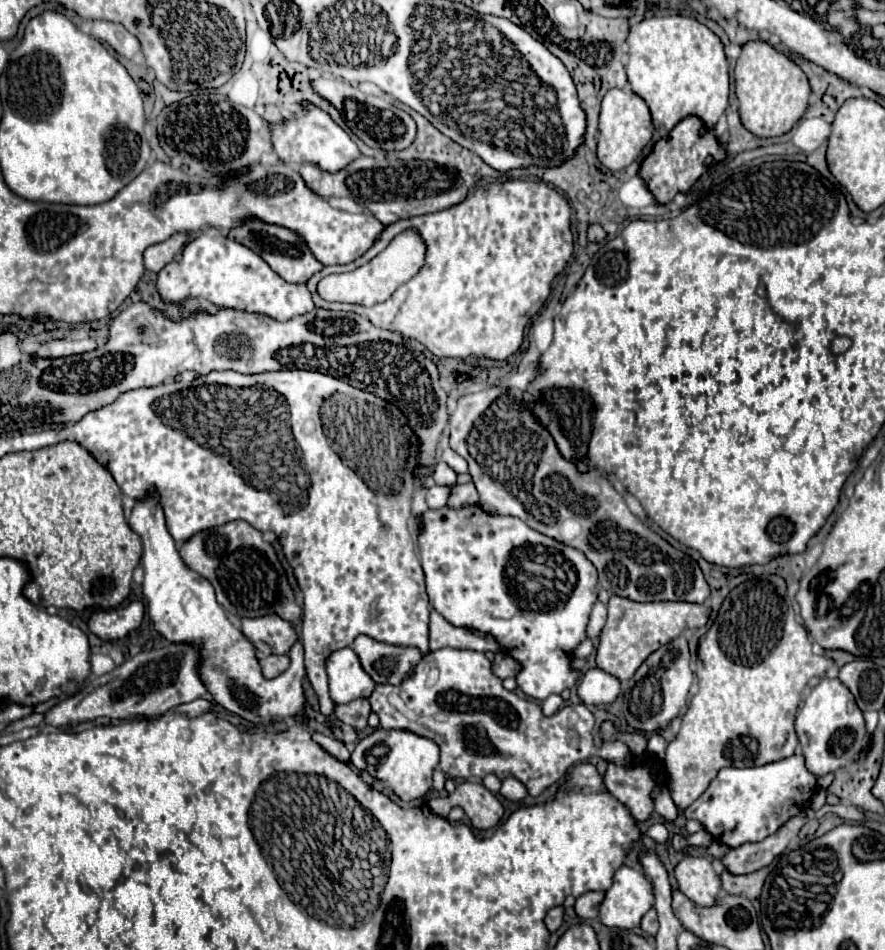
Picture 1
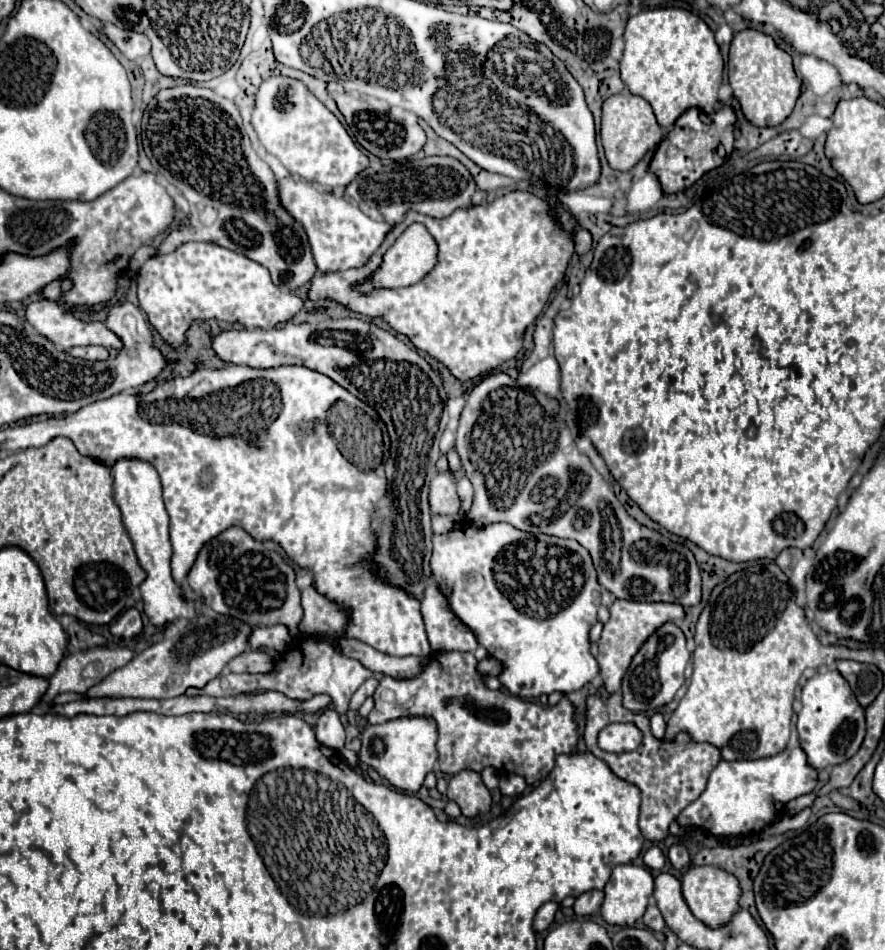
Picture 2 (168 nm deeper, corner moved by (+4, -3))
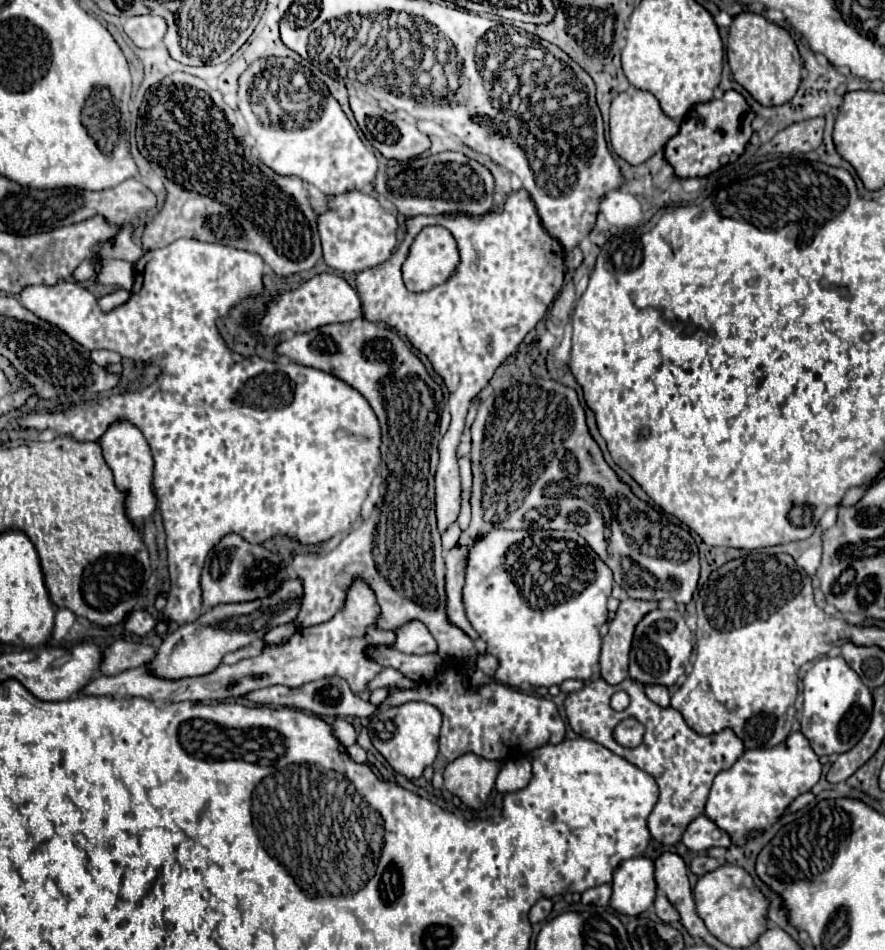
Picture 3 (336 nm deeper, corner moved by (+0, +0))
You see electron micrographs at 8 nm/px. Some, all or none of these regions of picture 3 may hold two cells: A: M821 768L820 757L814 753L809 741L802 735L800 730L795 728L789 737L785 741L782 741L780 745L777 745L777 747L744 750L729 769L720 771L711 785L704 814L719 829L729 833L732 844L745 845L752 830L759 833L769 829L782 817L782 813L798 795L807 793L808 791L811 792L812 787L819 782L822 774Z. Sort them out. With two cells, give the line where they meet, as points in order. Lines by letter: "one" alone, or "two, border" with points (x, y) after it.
A: one

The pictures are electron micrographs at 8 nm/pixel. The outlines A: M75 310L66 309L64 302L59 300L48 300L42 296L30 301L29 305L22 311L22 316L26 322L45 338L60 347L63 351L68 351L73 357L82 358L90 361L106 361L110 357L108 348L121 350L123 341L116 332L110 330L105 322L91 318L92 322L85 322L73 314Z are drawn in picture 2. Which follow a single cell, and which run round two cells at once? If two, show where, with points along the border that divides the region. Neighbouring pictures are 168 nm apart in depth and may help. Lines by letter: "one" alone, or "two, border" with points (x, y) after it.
A: two, border (107, 349), (100, 344), (89, 344), (74, 346), (70, 351)

